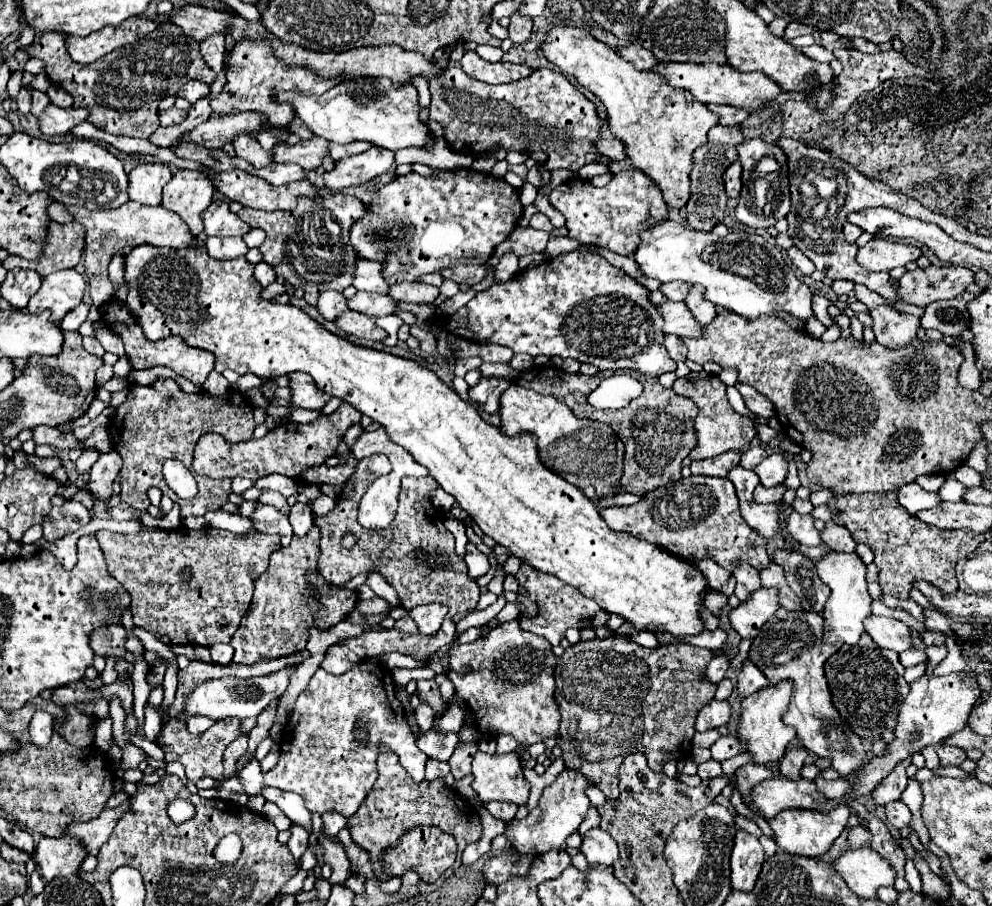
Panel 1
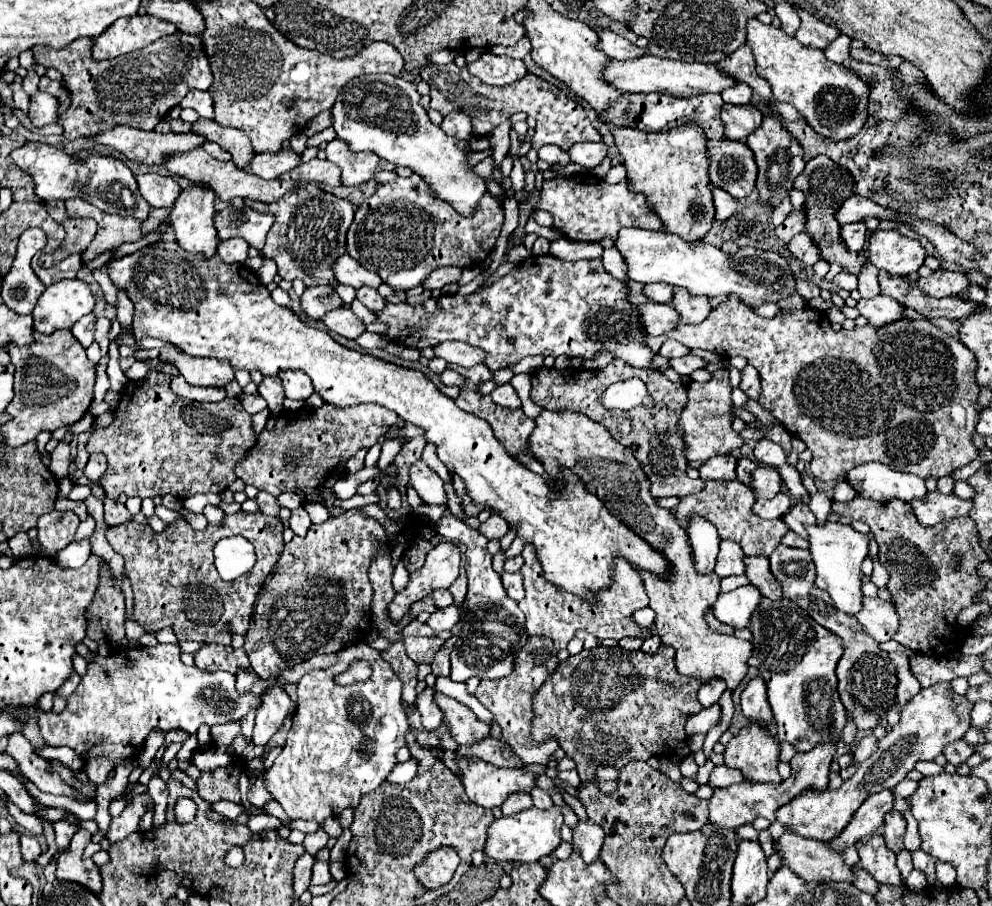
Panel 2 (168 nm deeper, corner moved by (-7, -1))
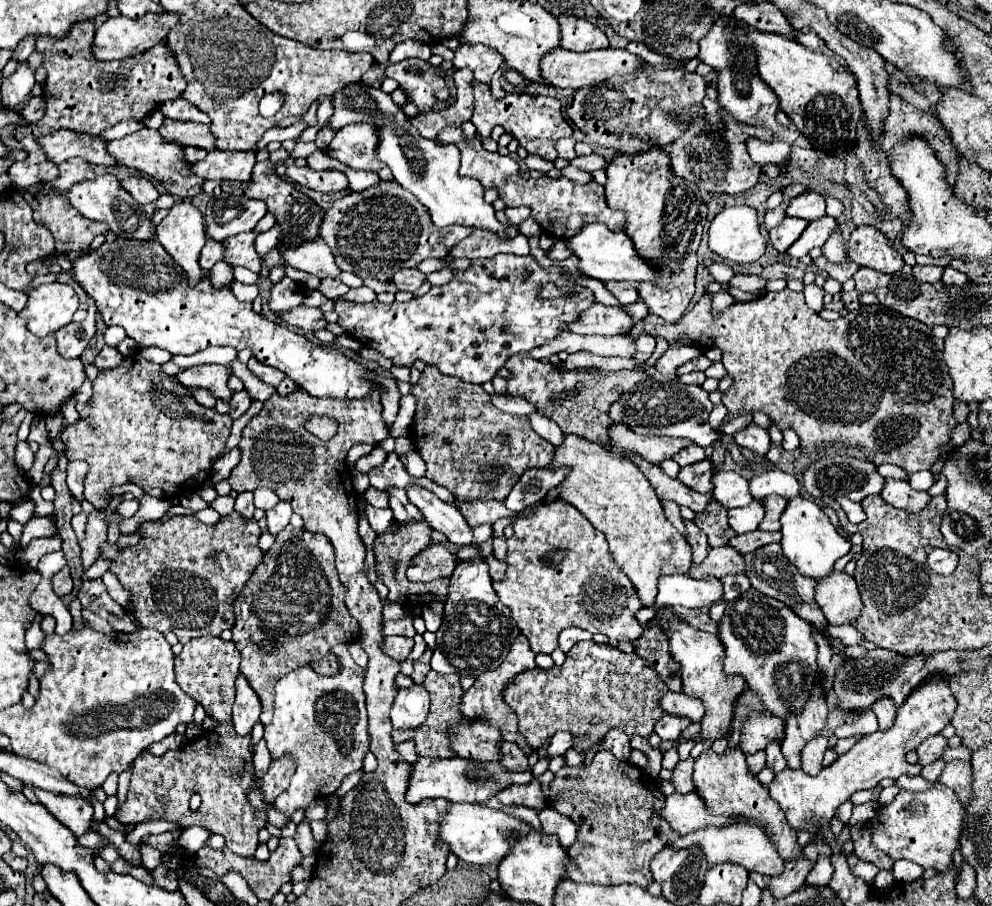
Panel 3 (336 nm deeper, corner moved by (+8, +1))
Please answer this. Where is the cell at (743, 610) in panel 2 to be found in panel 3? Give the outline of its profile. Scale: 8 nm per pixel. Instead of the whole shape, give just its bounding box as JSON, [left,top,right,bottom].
[635,575,723,625]

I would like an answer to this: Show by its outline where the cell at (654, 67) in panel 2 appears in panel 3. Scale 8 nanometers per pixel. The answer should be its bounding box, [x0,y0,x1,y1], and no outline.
[541,49,647,89]

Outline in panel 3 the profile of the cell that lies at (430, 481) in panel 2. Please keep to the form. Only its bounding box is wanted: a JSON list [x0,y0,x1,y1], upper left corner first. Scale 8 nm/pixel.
[405,485,473,545]

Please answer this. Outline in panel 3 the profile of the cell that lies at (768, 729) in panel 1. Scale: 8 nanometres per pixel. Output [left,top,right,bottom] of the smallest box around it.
[693,747,801,861]

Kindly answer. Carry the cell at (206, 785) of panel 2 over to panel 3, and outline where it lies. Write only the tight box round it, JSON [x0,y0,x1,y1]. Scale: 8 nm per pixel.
[115,723,291,857]

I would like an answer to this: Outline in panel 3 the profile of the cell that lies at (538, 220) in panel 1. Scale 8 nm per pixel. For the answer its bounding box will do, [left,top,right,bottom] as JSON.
[505,207,531,225]

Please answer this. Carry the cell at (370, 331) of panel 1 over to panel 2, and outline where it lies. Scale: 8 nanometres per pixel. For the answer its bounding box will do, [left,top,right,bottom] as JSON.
[320,307,364,339]

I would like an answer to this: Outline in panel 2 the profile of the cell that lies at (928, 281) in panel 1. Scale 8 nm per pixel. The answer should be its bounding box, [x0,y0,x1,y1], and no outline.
[918,271,968,297]

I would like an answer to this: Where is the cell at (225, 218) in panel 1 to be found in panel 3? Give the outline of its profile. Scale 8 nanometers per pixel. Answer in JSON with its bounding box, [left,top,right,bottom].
[205,193,267,241]

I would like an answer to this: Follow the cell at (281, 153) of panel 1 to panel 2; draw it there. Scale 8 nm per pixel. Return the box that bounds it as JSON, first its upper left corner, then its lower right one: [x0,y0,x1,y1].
[244,149,300,181]

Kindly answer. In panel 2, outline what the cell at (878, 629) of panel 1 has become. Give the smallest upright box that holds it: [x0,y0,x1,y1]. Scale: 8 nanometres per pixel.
[856,597,898,643]

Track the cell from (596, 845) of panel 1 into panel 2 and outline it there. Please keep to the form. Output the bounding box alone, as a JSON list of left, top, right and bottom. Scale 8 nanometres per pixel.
[572,821,604,863]

